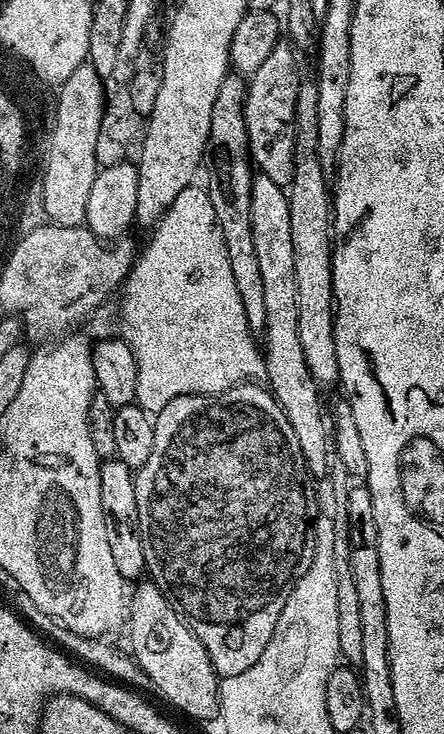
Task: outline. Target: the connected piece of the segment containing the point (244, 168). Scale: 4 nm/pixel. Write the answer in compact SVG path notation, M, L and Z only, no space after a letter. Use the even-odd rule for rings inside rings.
M229 74L218 86L218 98L214 98L214 110L210 114L210 134L208 135L208 148L210 160L212 156L212 181L206 184L208 196L212 199L214 214L226 242L226 250L230 258L230 270L234 273L234 282L238 285L238 294L242 297L242 310L246 310L246 322L254 334L263 333L266 326L266 305L264 287L262 286L262 273L258 270L258 253L254 250L254 230L250 222L250 190L254 165L250 159L248 146L248 130L244 117L244 103L248 98L248 83L243 75Z

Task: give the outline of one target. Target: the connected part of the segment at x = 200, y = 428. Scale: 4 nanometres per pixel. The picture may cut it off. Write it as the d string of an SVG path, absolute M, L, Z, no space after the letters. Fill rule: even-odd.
M241 382L217 396L179 396L163 401L159 408L160 413L154 416L154 450L150 450L146 466L135 473L138 522L146 554L146 572L151 583L164 591L165 598L183 616L188 629L198 637L202 646L206 646L206 654L210 654L217 677L237 676L242 674L242 670L250 670L250 666L262 658L262 650L266 650L266 642L270 642L274 626L278 626L278 614L282 614L282 606L286 606L290 590L296 585L296 579L310 570L310 562L314 558L313 517L310 512L308 516L310 492L304 489L306 469L294 438L294 426L290 426L276 397L260 382Z

